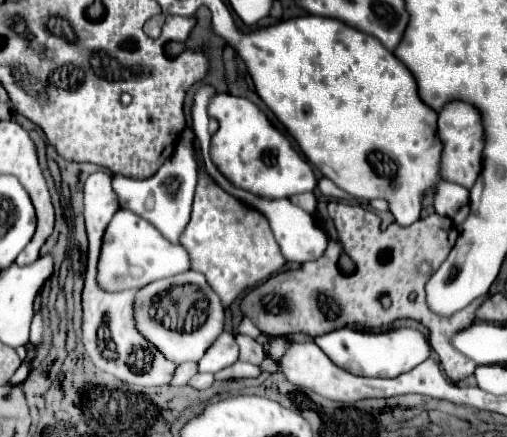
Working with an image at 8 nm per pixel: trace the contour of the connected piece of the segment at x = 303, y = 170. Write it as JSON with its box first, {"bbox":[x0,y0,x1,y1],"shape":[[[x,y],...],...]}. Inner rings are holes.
{"bbox":[207,93,317,199],"shape":[[[217,93],[209,99],[207,113],[219,121],[219,129],[211,137],[211,159],[235,187],[265,199],[289,199],[315,189],[317,179],[311,165],[293,149],[291,141],[269,123],[257,105],[243,97]]]}

